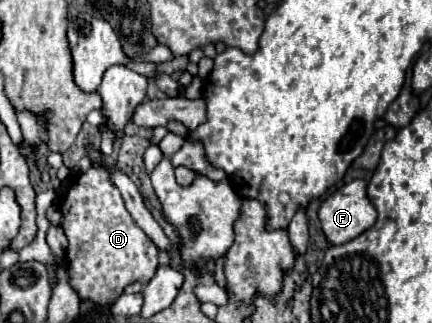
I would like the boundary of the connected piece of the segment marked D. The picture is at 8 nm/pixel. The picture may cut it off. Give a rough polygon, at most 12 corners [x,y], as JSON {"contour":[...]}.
{"contour":[[104,168],[60,206],[68,278],[112,306],[156,274],[158,248]]}

